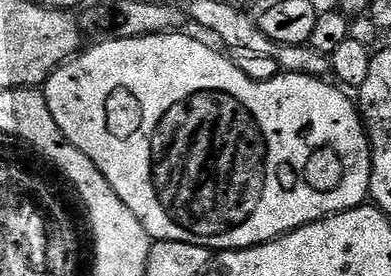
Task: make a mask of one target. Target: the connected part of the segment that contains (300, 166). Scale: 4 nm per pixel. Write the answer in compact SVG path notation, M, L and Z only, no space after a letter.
M170 33L167 35L144 35L138 39L115 39L106 38L106 43L97 43L93 48L82 50L76 57L64 62L43 84L43 94L47 105L51 109L51 117L59 125L59 129L64 133L71 145L75 145L87 157L91 157L91 161L99 169L99 173L111 185L111 189L119 197L119 201L123 201L123 205L127 205L127 209L131 209L131 213L135 213L135 217L139 217L139 221L143 225L143 229L153 241L183 241L187 245L199 245L200 247L209 248L210 252L220 253L222 251L238 251L239 249L247 249L255 245L263 245L272 239L278 239L280 235L291 233L295 229L299 229L308 223L314 223L320 219L326 219L328 215L335 213L343 213L347 209L355 209L362 206L369 199L369 182L371 181L371 169L373 168L373 158L369 152L369 137L365 134L365 125L361 121L361 112L358 104L353 103L344 95L346 92L340 86L325 83L324 78L316 75L290 75L288 73L279 73L274 79L259 82L258 79L247 77L247 73L243 73L240 66L236 62L232 63L228 59L228 54L222 53L216 46L208 47L205 43L200 43L197 39L192 39L186 33Z

